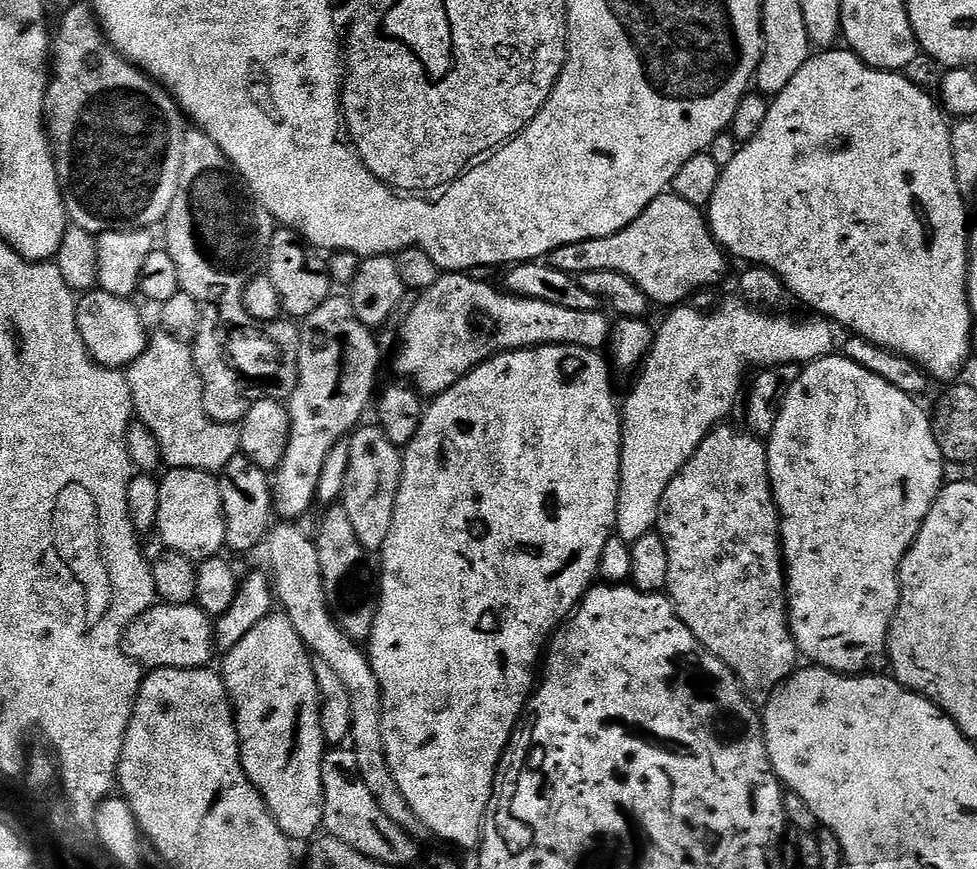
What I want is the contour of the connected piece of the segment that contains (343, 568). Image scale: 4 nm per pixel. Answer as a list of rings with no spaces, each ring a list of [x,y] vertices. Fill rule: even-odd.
[[[337,502],[323,509],[320,529],[314,532],[318,550],[318,566],[322,568],[322,590],[328,599],[334,622],[351,640],[367,641],[372,634],[374,618],[380,609],[380,589],[378,572],[370,561],[370,554],[358,542],[350,514],[346,514],[343,503]]]

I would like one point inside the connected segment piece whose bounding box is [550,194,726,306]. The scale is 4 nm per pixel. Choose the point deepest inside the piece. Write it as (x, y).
(668, 251)

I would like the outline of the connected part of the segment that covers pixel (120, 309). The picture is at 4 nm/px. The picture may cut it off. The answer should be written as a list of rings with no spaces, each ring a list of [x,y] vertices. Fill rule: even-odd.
[[[101,288],[85,291],[76,304],[76,321],[82,340],[93,360],[106,368],[126,368],[145,352],[150,334],[139,310],[127,297],[112,295]]]

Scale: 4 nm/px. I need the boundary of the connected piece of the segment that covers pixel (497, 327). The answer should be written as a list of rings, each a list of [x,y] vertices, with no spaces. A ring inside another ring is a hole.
[[[444,274],[441,275],[438,282],[434,282],[434,286],[430,286],[430,290],[419,293],[414,310],[410,310],[410,318],[406,318],[404,325],[398,329],[400,336],[400,349],[396,352],[396,368],[401,372],[405,381],[411,382],[416,391],[428,398],[435,398],[440,393],[450,390],[450,386],[458,383],[464,375],[470,370],[474,370],[482,362],[486,362],[492,356],[497,356],[499,352],[513,352],[515,348],[537,348],[540,344],[573,344],[574,346],[582,346],[589,348],[595,352],[600,352],[609,347],[610,341],[613,339],[613,321],[608,321],[600,310],[566,310],[566,306],[554,306],[554,302],[542,302],[541,300],[531,300],[530,298],[522,298],[514,296],[507,291],[501,290],[499,287],[491,288],[488,284],[483,284],[480,280],[475,280],[472,274]]]

